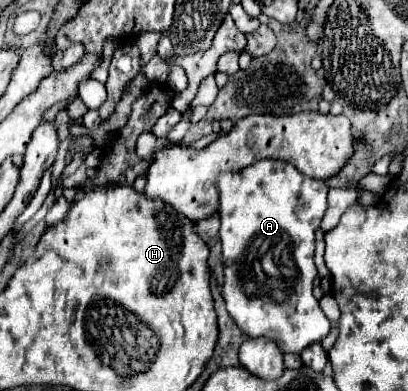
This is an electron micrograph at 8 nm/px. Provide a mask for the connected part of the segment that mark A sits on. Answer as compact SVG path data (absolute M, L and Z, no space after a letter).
M257 160L255 164L229 174L219 174L219 238L221 238L221 260L223 260L223 300L233 322L249 338L269 338L281 352L301 354L313 342L323 340L331 324L319 308L313 296L313 280L317 276L313 264L315 230L327 212L327 184L315 180L291 166L285 160Z

